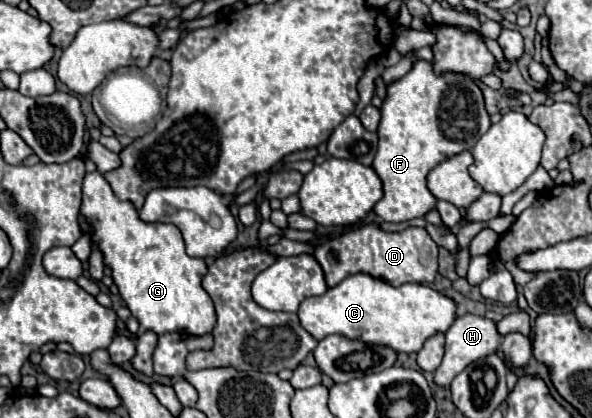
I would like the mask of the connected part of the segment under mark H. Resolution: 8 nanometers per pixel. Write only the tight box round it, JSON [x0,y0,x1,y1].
[435,314,501,386]

